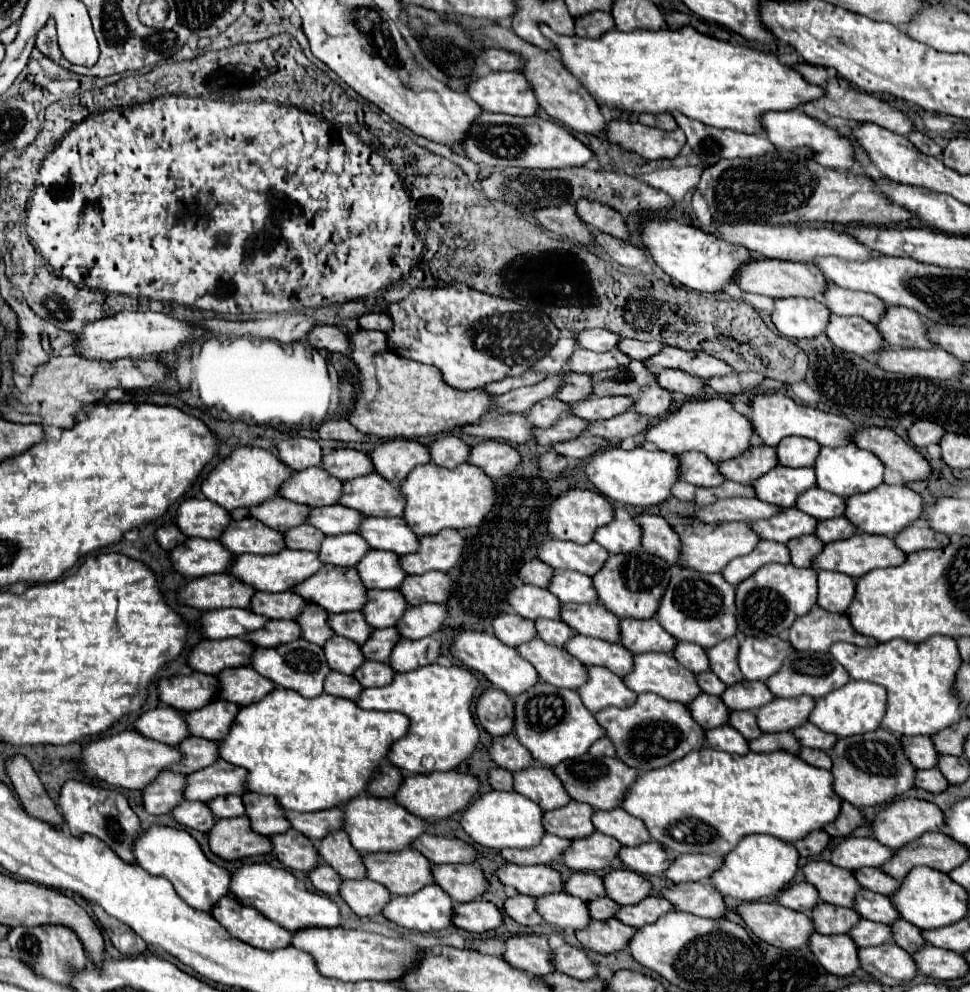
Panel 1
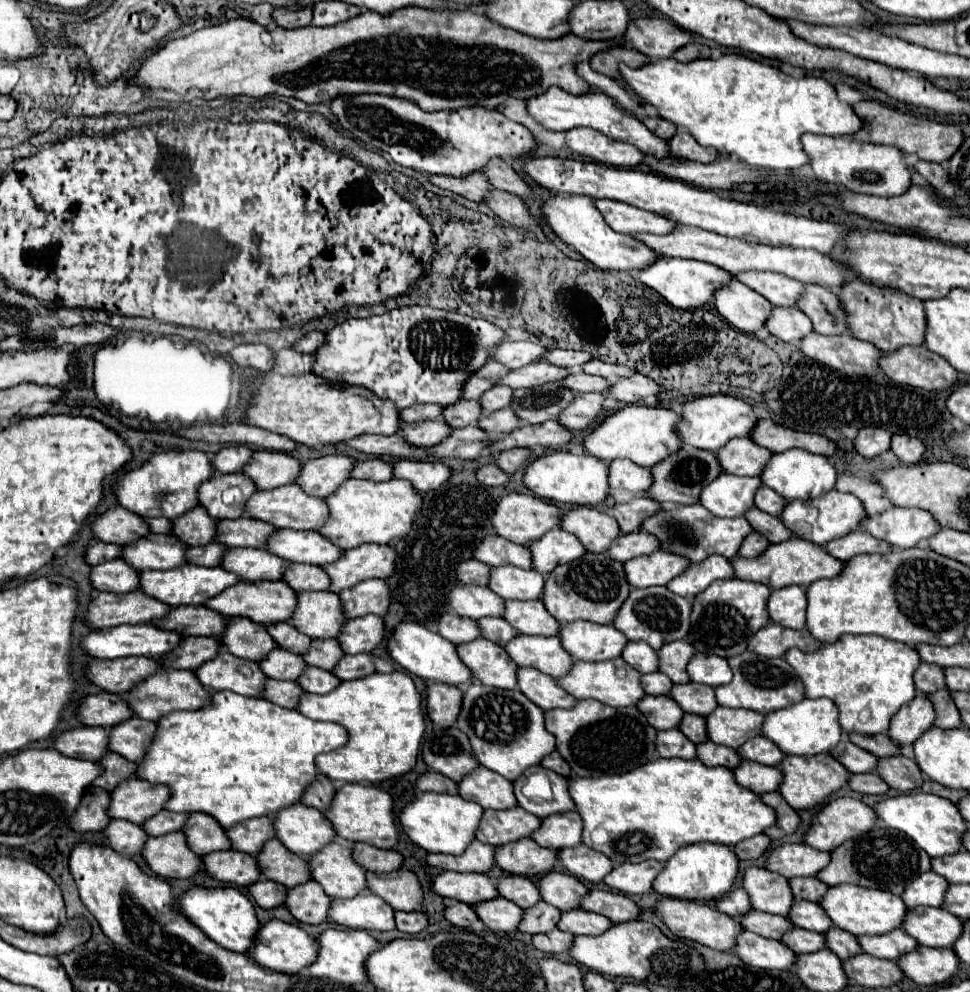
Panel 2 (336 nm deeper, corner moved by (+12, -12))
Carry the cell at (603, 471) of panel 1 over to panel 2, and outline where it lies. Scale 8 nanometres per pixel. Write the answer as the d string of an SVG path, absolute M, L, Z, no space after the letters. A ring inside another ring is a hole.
M552 452L542 458L536 458L524 474L524 484L540 498L574 504L574 506L596 506L608 496L608 462L594 458L590 454L570 454L570 452Z

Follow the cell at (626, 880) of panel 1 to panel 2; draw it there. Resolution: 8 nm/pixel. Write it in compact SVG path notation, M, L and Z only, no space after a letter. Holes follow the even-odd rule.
M556 870L548 872L538 884L538 888L540 888L542 900L560 908L562 912L578 910L580 900L590 892L582 880Z

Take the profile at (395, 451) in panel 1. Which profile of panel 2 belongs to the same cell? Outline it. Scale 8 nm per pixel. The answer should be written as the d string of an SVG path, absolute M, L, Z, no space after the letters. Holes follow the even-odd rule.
M330 454L322 458L314 458L304 462L302 472L296 480L304 488L304 492L318 496L318 498L328 498L344 480L350 478L350 472L358 464L356 458L346 456L346 454Z

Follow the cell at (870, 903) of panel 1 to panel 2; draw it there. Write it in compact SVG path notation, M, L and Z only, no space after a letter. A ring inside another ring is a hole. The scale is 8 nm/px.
M796 900L788 914L788 920L792 920L792 924L798 928L806 928L806 930L822 932L822 934L828 928L832 928L832 920L828 920L828 914L824 910L820 910L820 904L816 904L816 902Z

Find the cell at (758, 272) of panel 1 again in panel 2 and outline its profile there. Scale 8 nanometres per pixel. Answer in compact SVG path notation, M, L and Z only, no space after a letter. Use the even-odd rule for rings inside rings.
M660 258L656 264L644 268L638 272L638 280L650 288L654 288L658 294L662 294L674 308L694 310L702 308L712 302L712 296L716 294L716 288L720 288L724 282L736 280L730 272L724 272L722 268L716 268L714 264L704 264L698 260L682 260L682 258Z

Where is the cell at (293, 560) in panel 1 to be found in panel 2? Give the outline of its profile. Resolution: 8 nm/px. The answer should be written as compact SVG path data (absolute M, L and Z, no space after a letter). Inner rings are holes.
M186 564L184 568L172 568L168 572L142 572L140 574L140 590L148 596L156 596L160 602L170 604L170 606L200 606L206 604L210 598L218 596L226 588L234 586L240 582L240 576L234 576L234 572L224 570L222 566L216 568L204 568L196 564Z

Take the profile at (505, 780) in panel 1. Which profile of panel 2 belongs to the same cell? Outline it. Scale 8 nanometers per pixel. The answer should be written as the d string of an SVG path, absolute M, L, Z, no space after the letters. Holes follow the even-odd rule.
M426 772L418 778L418 788L422 792L442 792L442 794L458 794L458 784L450 780L448 776L442 776L438 772Z

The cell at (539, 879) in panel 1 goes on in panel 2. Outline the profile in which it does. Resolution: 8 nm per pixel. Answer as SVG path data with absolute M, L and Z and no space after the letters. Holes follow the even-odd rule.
M442 872L432 880L432 890L444 898L458 898L466 904L480 904L500 896L496 884L486 874Z

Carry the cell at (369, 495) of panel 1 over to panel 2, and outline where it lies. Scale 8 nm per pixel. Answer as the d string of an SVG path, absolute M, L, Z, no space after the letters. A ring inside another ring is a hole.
M298 484L280 486L274 490L260 490L256 492L248 504L246 514L250 518L258 518L264 522L274 524L276 528L294 528L294 530L318 530L328 522L328 504L324 498L308 496Z

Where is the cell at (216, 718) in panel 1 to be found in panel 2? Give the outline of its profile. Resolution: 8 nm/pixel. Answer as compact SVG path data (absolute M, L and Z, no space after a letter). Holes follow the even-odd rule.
M132 716L130 720L116 724L110 730L110 750L132 762L140 762L140 756L144 756L144 748L148 748L148 736L152 736L152 732L156 732L156 722Z

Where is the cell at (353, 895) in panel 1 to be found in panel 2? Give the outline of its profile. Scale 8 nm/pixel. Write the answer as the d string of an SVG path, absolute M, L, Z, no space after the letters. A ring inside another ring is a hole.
M314 880L294 886L288 890L286 906L298 918L306 924L322 924L328 918L328 904L332 904L330 896L324 896L324 888L316 884Z

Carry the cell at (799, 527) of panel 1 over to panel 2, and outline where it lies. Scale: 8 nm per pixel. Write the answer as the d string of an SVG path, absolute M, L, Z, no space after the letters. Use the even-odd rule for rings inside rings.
M700 504L680 506L680 508L664 506L664 510L660 510L658 514L654 514L652 518L648 518L642 524L642 530L658 536L662 542L662 546L660 546L662 550L686 556L690 562L700 562L712 554L722 554L726 558L734 558L740 550L740 544L744 542L744 536L754 532L754 528L748 526L748 520L744 520L744 518L718 518L718 516L710 514Z

